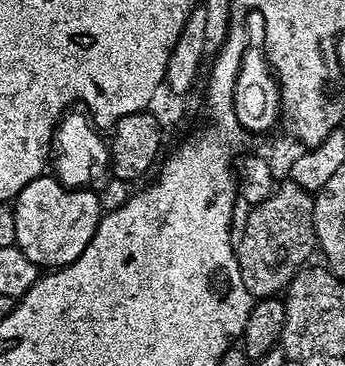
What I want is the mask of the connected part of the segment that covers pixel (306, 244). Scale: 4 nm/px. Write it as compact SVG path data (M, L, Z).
M289 181L279 182L274 188L274 192L259 204L251 206L246 212L246 224L242 227L242 236L237 236L236 250L238 253L238 264L240 265L240 281L244 281L244 289L248 289L248 293L255 300L268 299L271 297L278 297L285 292L286 286L298 276L299 271L311 262L310 254L315 254L316 240L314 238L314 195L311 192L305 191L300 185Z

